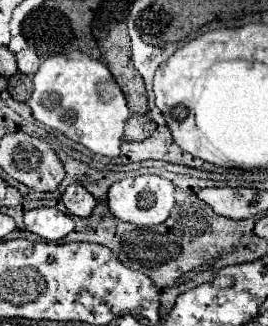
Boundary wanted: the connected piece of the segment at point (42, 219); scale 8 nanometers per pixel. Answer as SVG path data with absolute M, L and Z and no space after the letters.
M39 207L25 213L25 229L47 241L63 239L73 227L73 219L55 207Z

